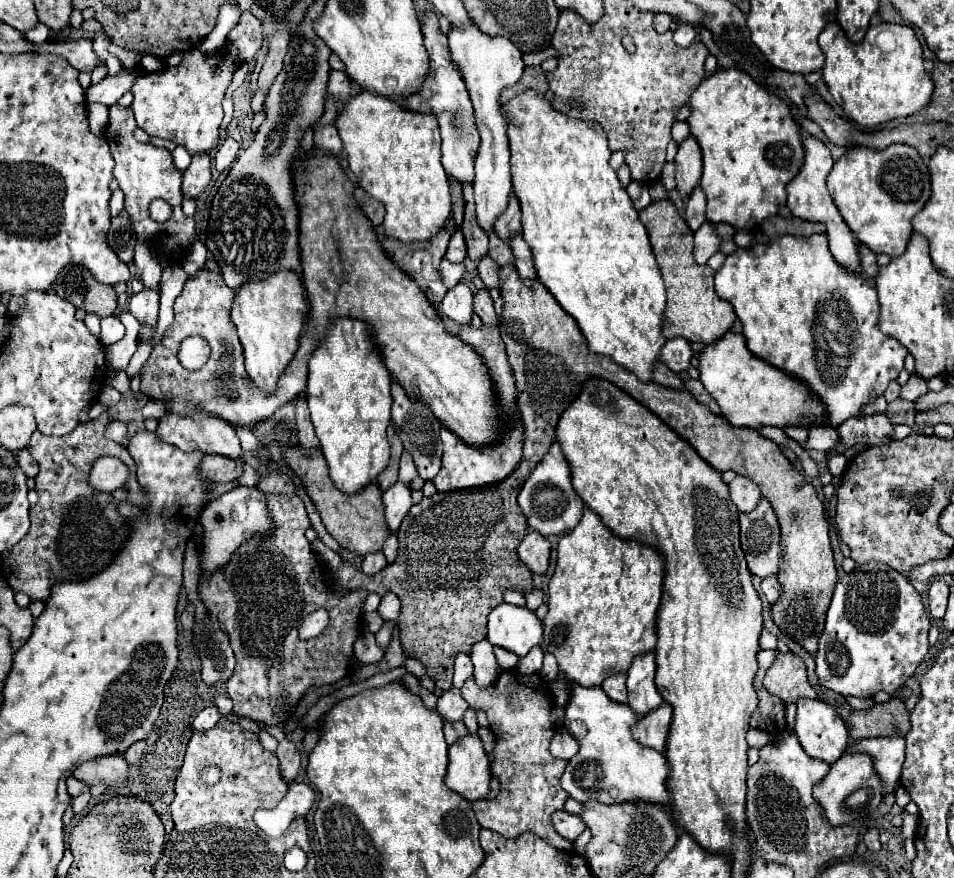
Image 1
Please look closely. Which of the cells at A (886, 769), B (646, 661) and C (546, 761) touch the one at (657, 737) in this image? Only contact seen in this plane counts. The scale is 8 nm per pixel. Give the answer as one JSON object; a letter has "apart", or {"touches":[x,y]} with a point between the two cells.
{"A":"apart","B":{"touches":[651,711]},"C":"apart"}

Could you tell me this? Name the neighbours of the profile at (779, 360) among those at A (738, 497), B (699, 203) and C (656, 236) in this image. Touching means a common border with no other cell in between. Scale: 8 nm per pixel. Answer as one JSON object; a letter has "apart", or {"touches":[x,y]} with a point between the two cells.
{"A":"apart","B":"apart","C":{"touches":[722,297]}}

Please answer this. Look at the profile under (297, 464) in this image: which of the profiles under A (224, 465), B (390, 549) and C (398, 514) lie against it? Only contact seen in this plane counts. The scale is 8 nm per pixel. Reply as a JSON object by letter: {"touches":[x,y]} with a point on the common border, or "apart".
{"A":"apart","B":{"touches":[385,541]},"C":{"touches":[384,513]}}

